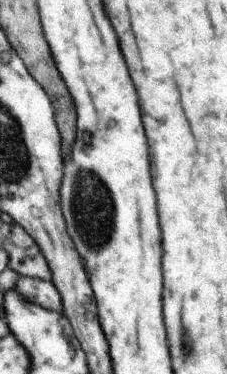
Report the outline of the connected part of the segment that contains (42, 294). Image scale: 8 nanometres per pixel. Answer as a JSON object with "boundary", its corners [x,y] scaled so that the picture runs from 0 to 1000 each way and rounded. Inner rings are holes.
{"boundary":[[[88,738],[88,751],[70,757],[70,778],[115,794],[123,805],[159,810],[203,826],[282,832],[273,826],[273,794],[229,751],[185,751],[176,743],[132,738]]]}

